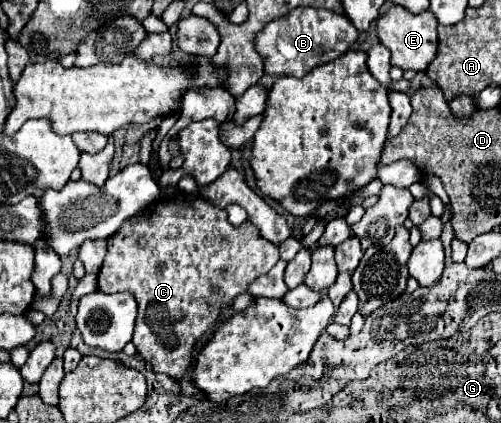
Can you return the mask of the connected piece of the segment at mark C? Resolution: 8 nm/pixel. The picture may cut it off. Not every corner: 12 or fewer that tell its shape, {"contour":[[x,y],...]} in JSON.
{"contour":[[177,191],[125,221],[97,277],[137,353],[181,379],[279,261],[255,223]]}

